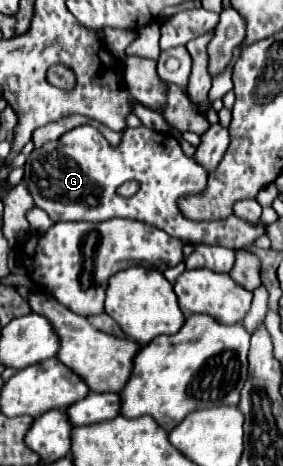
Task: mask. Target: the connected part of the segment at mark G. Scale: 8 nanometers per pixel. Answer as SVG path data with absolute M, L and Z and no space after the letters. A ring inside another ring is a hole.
M91 125L75 127L57 141L31 151L25 163L23 181L29 187L35 205L47 211L53 221L107 221L113 217L127 217L155 225L185 243L195 243L195 253L191 255L195 257L195 263L189 265L191 257L185 259L187 269L207 267L215 273L231 273L235 265L233 249L243 249L265 233L263 227L249 225L235 215L227 217L227 221L187 221L175 207L175 201L183 193L205 189L207 169L197 163L195 157L187 157L175 137L169 133L157 133L145 125L123 129L119 147L111 147ZM131 179L141 183L139 193L129 199L117 197L117 187ZM211 245L229 249L211 249Z

